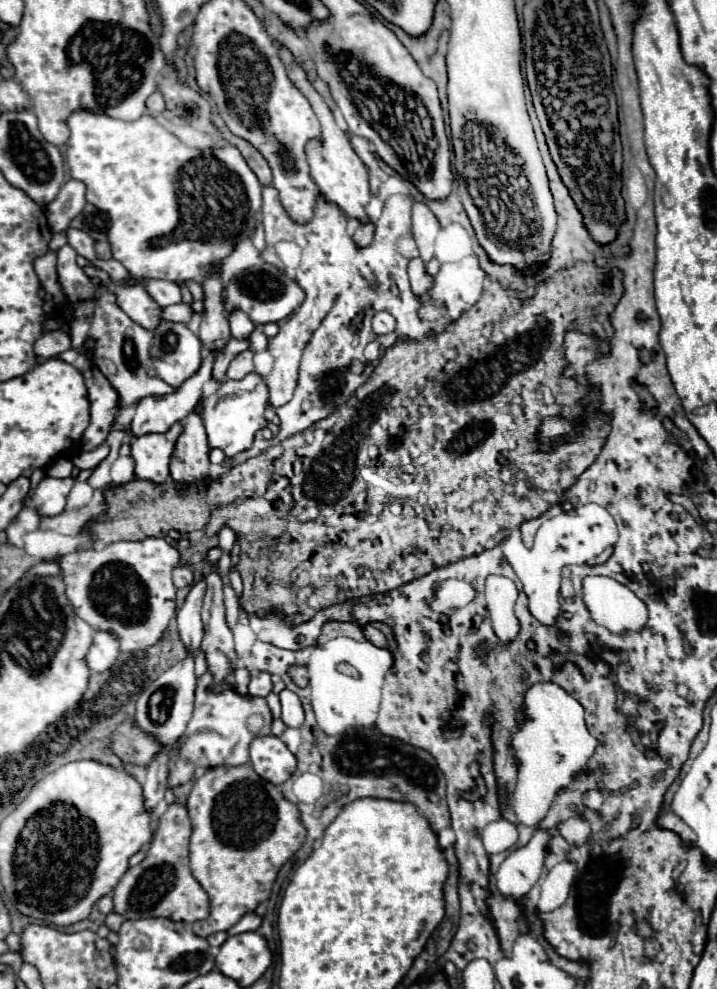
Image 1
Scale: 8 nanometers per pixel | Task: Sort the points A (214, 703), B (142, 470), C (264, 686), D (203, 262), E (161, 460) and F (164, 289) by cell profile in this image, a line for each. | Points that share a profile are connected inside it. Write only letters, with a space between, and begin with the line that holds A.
A
B E
C
D
F

